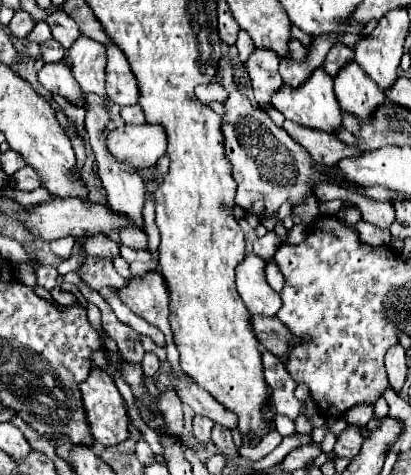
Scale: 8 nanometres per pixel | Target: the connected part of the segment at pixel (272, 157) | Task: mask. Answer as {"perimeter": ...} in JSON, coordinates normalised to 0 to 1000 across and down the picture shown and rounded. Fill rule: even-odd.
{"perimeter":[[[545,114],[526,143],[526,173],[555,194],[540,240],[540,282],[550,333],[564,345],[564,375],[579,387],[574,429],[623,455],[667,455],[691,425],[730,434],[749,413],[764,408],[764,396],[779,387],[813,387],[803,375],[798,349],[779,349],[749,316],[715,299],[691,269],[672,265],[642,232],[618,223],[579,185],[564,160],[564,135],[555,114]]]}

